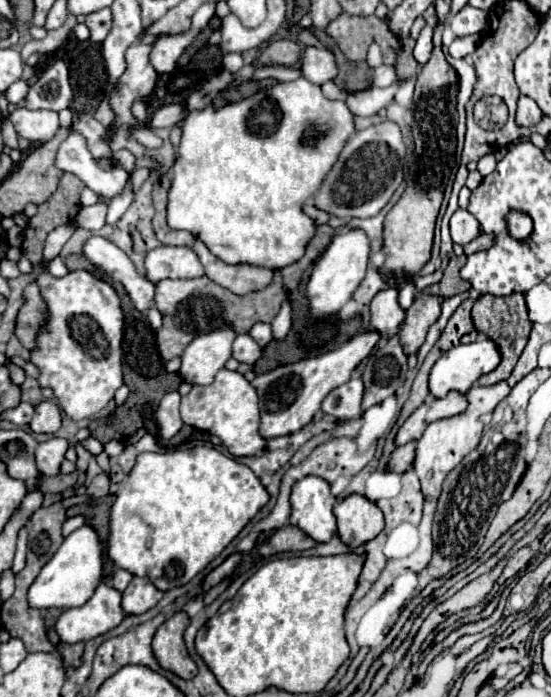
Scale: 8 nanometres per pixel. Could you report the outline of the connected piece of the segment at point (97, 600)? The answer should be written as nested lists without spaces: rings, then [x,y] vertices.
[[[101,582],[95,594],[83,606],[65,610],[59,616],[55,628],[63,642],[75,644],[93,640],[113,630],[121,624],[123,618],[125,612],[121,610],[121,594]]]

